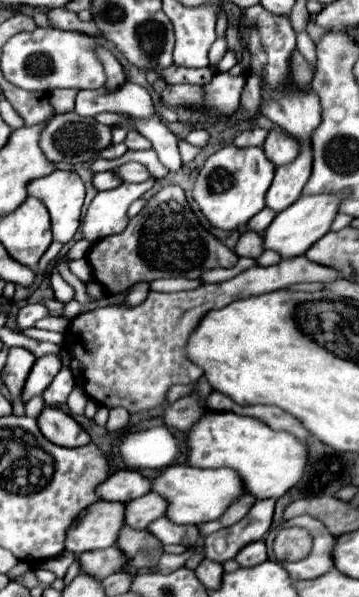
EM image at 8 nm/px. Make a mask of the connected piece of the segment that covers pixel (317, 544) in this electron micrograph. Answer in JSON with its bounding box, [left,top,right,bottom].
[282,514,336,580]

